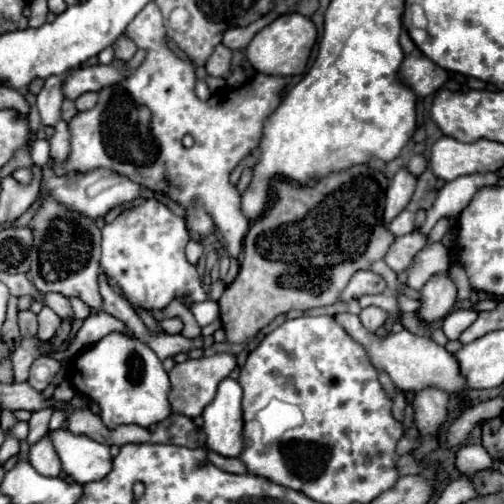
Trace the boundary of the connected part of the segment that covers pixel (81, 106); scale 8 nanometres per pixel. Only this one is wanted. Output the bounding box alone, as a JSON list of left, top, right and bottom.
[76,93,98,111]

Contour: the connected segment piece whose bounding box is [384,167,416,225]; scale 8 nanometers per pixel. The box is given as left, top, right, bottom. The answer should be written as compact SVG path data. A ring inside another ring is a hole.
M400 167L394 179L388 185L386 191L386 209L384 209L384 221L386 225L402 211L406 209L412 193L416 189L416 177L408 171L408 167Z

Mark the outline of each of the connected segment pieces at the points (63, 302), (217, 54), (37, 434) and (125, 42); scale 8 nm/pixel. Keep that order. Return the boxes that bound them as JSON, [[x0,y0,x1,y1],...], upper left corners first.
[[46,293,74,321],[204,45,234,79],[28,409,52,443],[116,35,136,61]]

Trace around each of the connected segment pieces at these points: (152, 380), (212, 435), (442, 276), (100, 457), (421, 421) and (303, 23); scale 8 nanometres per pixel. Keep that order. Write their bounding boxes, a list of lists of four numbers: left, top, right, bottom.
[[68,333,172,429],[204,377,244,457],[420,273,458,323],[48,429,112,483],[412,389,448,437],[246,13,316,75]]

